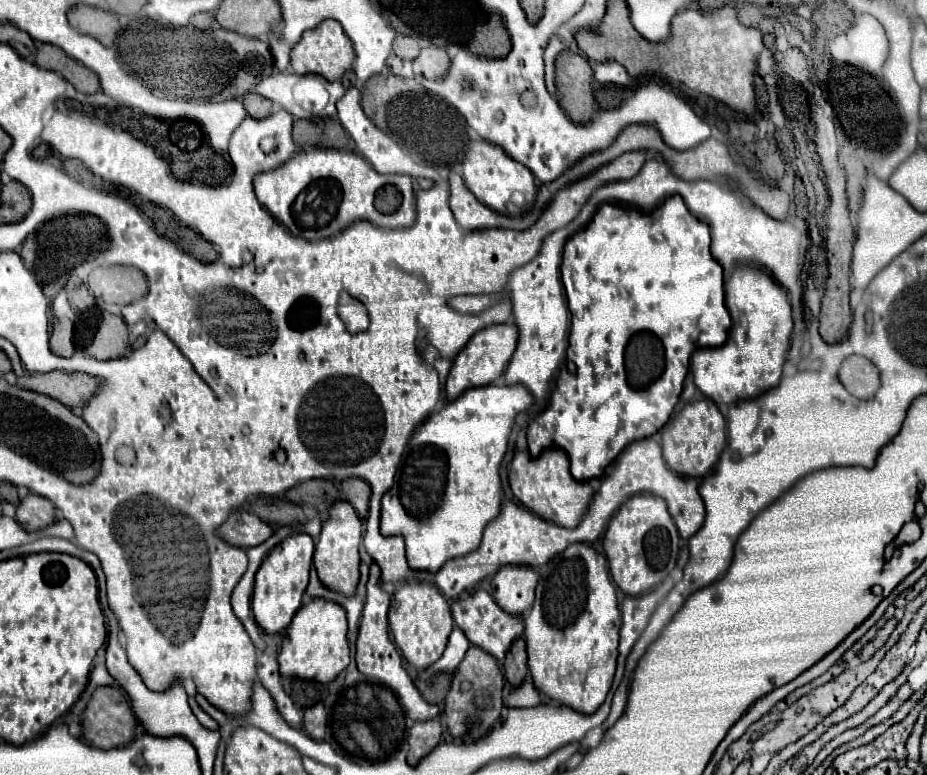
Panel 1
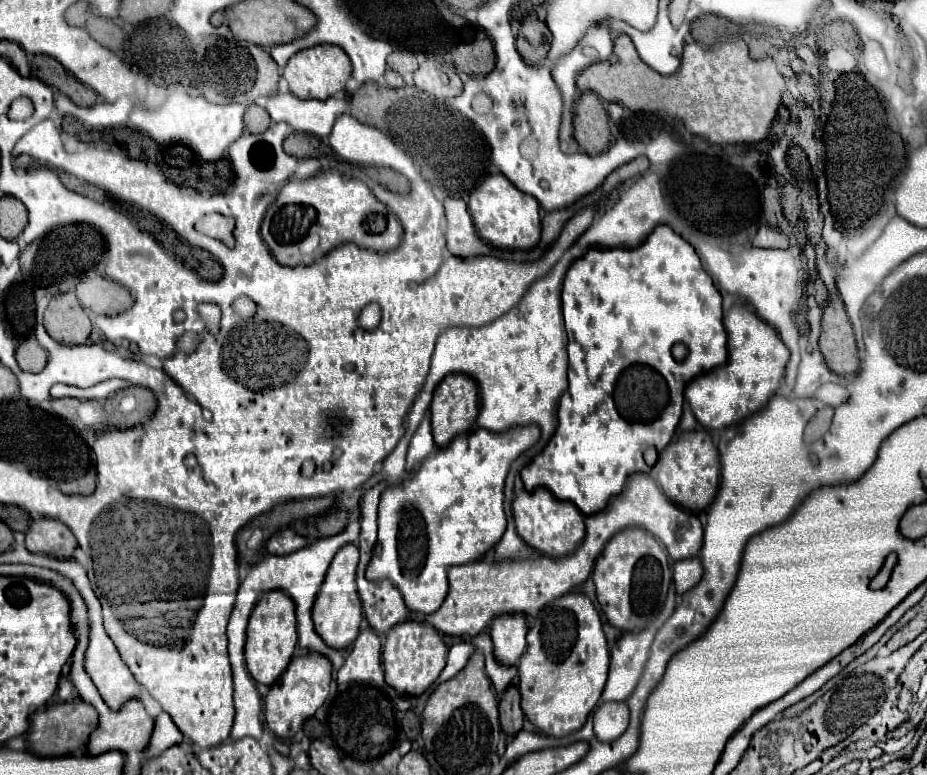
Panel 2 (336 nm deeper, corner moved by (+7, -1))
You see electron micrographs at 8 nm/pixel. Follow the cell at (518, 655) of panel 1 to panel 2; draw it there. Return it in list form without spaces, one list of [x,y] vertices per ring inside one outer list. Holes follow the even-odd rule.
[[[509,686],[505,690],[505,694],[501,696],[499,702],[499,718],[501,718],[501,728],[507,736],[515,736],[521,728],[523,728],[523,712],[521,712],[521,696],[517,692],[517,688]]]

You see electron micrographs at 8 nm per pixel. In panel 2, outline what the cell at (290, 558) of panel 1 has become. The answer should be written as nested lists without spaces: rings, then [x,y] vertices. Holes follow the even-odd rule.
[[[279,590],[263,594],[247,626],[247,644],[245,644],[247,672],[257,684],[271,686],[281,678],[281,674],[289,666],[295,646],[297,646],[297,620],[295,620],[295,606],[291,598],[287,598]]]

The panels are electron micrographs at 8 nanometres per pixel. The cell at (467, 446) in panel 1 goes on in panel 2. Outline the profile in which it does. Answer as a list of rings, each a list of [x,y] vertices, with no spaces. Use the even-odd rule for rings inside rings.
[[[479,426],[459,434],[447,448],[439,448],[433,458],[427,458],[409,478],[381,494],[379,502],[379,538],[373,550],[373,558],[367,566],[367,580],[389,580],[403,596],[411,612],[431,614],[435,612],[449,592],[447,570],[473,560],[485,558],[489,550],[501,540],[507,520],[503,510],[503,486],[509,474],[511,462],[519,458],[539,440],[537,426],[517,426],[501,434],[493,434]]]

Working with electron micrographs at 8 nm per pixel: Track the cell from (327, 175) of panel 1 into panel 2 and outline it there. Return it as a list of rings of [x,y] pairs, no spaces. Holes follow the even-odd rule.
[[[325,168],[315,178],[309,178],[303,182],[289,180],[281,188],[275,204],[267,210],[267,214],[263,218],[261,236],[263,236],[265,244],[269,246],[273,258],[279,264],[301,266],[301,264],[315,262],[317,258],[325,256],[335,246],[345,244],[345,242],[355,242],[359,248],[367,248],[373,252],[395,250],[403,238],[403,228],[401,228],[397,216],[391,214],[391,210],[387,210],[387,206],[377,202],[377,198],[371,194],[367,184],[363,184],[361,180],[355,180],[355,178],[343,178],[341,172]]]

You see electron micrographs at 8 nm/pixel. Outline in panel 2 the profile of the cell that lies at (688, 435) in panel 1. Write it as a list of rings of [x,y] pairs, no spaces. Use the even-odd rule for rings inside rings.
[[[693,430],[683,432],[677,440],[669,442],[669,446],[659,452],[653,476],[671,502],[685,508],[687,512],[697,514],[713,502],[719,490],[719,468],[719,452],[711,436],[705,430]]]

